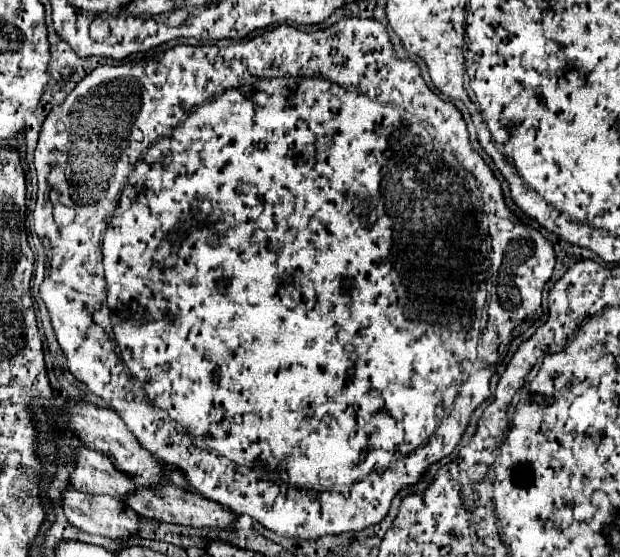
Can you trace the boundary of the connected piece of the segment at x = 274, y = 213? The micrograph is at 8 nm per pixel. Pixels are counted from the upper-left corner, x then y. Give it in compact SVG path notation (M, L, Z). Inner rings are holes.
M344 17L344 19L340 19L340 21L338 21L338 23L334 23L334 25L332 25L332 27L328 27L328 29L318 29L318 31L312 31L312 33L306 33L306 31L300 31L300 29L296 29L296 27L290 27L290 25L280 25L280 27L276 27L276 29L272 29L272 31L268 31L268 33L264 33L264 35L260 35L260 37L254 37L254 39L250 39L250 41L246 41L246 43L234 43L234 45L228 45L228 47L216 47L216 45L194 45L194 47L192 47L192 45L174 45L174 47L170 47L170 49L166 49L166 51L164 51L164 55L162 55L162 59L161 59L161 60L160 60L160 62L159 62L159 63L158 63L158 61L156 61L156 57L154 57L154 59L150 59L150 61L146 61L146 63L140 63L140 65L132 65L132 63L126 63L126 65L118 65L118 67L110 67L110 65L102 65L102 67L96 67L96 69L94 69L94 71L92 71L92 73L88 73L88 75L86 75L86 77L84 77L84 79L82 79L82 81L80 81L80 83L78 83L78 85L76 85L76 87L74 87L74 91L72 91L72 93L70 93L70 95L68 95L68 97L66 97L66 101L64 101L64 103L62 103L62 105L58 105L58 107L54 107L54 109L52 109L52 111L50 111L50 113L48 113L48 117L46 117L46 121L44 121L44 123L42 123L42 129L40 129L40 139L38 139L38 147L36 147L36 151L34 151L34 167L36 167L36 175L38 175L38 199L36 199L36 209L34 209L34 231L36 231L36 233L38 233L38 237L40 237L40 241L42 241L42 245L44 245L44 251L46 251L46 265L48 265L48 273L46 273L46 279L44 279L44 283L42 283L42 285L40 285L40 295L42 295L42 301L44 301L44 303L46 303L46 307L48 307L48 311L50 311L50 319L52 319L52 327L54 327L54 333L56 333L56 337L58 337L58 343L60 343L60 347L62 347L62 351L64 351L64 353L66 353L66 359L68 359L68 369L70 369L70 373L72 373L72 375L74 375L74 377L76 377L76 379L78 379L78 381L82 381L82 383L84 383L84 385L86 385L86 387L88 387L88 389L90 389L90 391L94 391L94 393L96 393L96 395L100 395L100 397L102 397L102 399L104 399L104 401L106 401L106 403L108 403L108 405L110 405L110 407L114 407L114 409L116 409L116 411L117 411L117 412L118 412L118 414L119 414L119 415L120 415L120 417L121 417L121 418L122 418L122 420L123 420L123 421L124 421L124 422L125 422L125 424L126 424L126 425L127 425L127 427L128 427L128 429L129 429L129 431L130 431L130 433L132 433L132 435L134 435L134 437L136 437L136 439L138 439L138 443L140 443L140 445L142 445L142 447L144 447L144 449L148 449L148 451L150 451L150 453L152 453L152 455L154 455L154 457L156 457L156 459L160 459L160 461L164 461L164 463L168 463L168 465L174 465L174 467L178 467L178 469L182 469L182 471L184 471L184 473L186 473L186 477L188 477L188 479L190 479L190 485L192 485L192 487L194 487L194 489L196 489L196 491L198 491L198 493L200 493L200 495L204 495L204 497L206 497L206 499L214 499L214 501L218 501L218 503L222 503L222 505L228 505L228 507L230 507L230 511L234 511L234 513L246 513L246 515L250 515L250 517L254 517L254 519L256 519L256 521L258 521L258 523L262 523L262 525L264 525L264 527L266 527L266 529L270 529L270 531L274 531L274 533L278 533L278 535L284 535L284 537L292 537L292 539L298 539L298 537L300 537L300 539L316 539L316 537L322 537L322 535L328 535L328 533L344 533L344 531L362 531L362 529L364 529L364 527L370 527L370 525L376 525L376 523L380 523L380 521L382 521L382 519L384 519L384 515L386 515L386 513L388 513L388 509L390 509L390 501L392 501L392 497L394 497L394 495L396 495L396 493L398 493L398 491L400 491L400 489L403 489L403 488L407 488L407 487L408 487L408 488L409 488L409 487L412 487L412 486L413 486L413 485L415 485L415 483L417 483L417 482L418 482L418 481L419 481L419 480L420 480L420 479L421 479L421 477L422 477L422 476L421 476L421 475L422 475L422 473L424 473L424 471L426 471L426 467L428 467L428 465L430 465L430 463L434 463L434 461L438 461L438 459L442 459L442 457L446 457L446 455L450 455L450 453L452 453L452 449L454 449L454 447L456 447L456 445L458 445L458 441L460 441L460 437L462 437L462 433L464 433L464 429L466 429L466 425L468 425L468 419L470 419L470 415L472 415L472 411L474 411L474 409L476 409L476 407L478 407L478 405L480 405L480 403L482 403L482 401L484 401L484 399L488 399L488 397L490 397L490 379L491 379L491 377L492 377L492 375L493 375L493 373L494 373L494 372L495 372L495 369L496 369L496 366L497 366L497 365L498 365L498 364L499 364L499 363L500 363L500 361L501 361L501 360L502 360L502 359L501 359L501 355L500 355L500 354L499 354L499 351L498 351L498 350L499 350L499 349L502 349L502 347L506 347L506 345L508 345L508 343L510 343L510 341L512 341L512 339L514 339L514 337L516 337L516 335L520 335L520 333L522 333L522 331L526 331L526 329L528 329L528 327L530 327L530 325L532 325L532 323L534 323L534 321L536 321L536 319L538 319L538 317L540 317L540 315L542 315L542 307L540 307L540 299L542 299L542 287L544 287L544 285L546 285L546 281L548 281L548 279L550 279L550 277L552 277L552 269L554 269L554 261L556 261L556 257L554 257L554 249L552 249L552 243L550 243L550 241L548 241L548 239L544 239L544 237L542 237L542 235L540 235L540 233L538 233L538 231L536 231L536 229L530 229L530 227L526 227L526 225L524 225L524 223L520 223L520 221L518 221L518 219L516 219L516 217L514 217L514 213L512 213L512 211L510 211L510 209L508 209L508 207L506 207L506 203L504 203L504 197L502 197L502 189L500 189L500 181L498 181L498 179L496 179L496 177L494 177L494 175L492 175L492 169L490 169L490 167L488 167L488 165L486 165L486 163L484 163L484 161L482 161L482 157L480 157L480 155L478 155L478 153L476 153L476 151L474 151L474 149L472 149L472 147L470 147L470 141L468 141L468 131L466 131L466 121L464 121L464 119L462 119L462 113L460 113L460 111L458 111L458 109L456 109L456 107L454 107L454 105L452 105L452 103L450 103L450 101L442 101L442 99L440 99L440 97L438 97L438 95L436 95L436 93L432 93L432 91L430 91L430 87L428 87L428 85L426 85L426 83L424 83L424 79L422 79L422 77L420 77L420 69L418 69L418 67L416 67L416 63L410 63L410 61L400 61L400 59L396 59L396 57L394 57L394 49L392 49L392 43L390 43L390 39L388 39L388 33L386 33L386 27L384 27L384 25L382 25L382 23L378 23L378 21L376 21L376 19L358 19L358 17ZM196 103L204 103L204 105L202 105L202 107L198 107L198 111L194 111L194 115L188 115L188 113L190 113L190 111L192 111L192 109L194 109L194 107L196 107ZM410 123L414 123L414 151L410 151ZM58 203L64 203L64 205L70 205L70 207L74 207L74 209L76 209L76 219L74 219L74 221L72 221L72 225L66 225L66 227L60 227L60 225L56 225L56 221L54 221L54 219L52 219L52 209L54 209L54 205L58 205ZM100 261L104 261L104 263L106 263L106 281L104 281L104 279L102 279L102 265L100 265ZM106 291L108 291L108 307L110 307L110 319L112 319L112 325L114 325L114 329L112 329L112 333L114 333L114 339L116 339L116 343L118 343L118 349L120 349L120 355L118 355L118 353L116 353L116 343L114 343L114 341L112 341L112 337L110 337L110 333L106 333L106 331L104 331L104 329L102 329L102 327L100 327L100 325L98 325L98 323L94 323L94 319L92 319L92 315L94 315L94 313L96 313L96 311L98 311L98 309L100 309L100 307L102 307L102 303L104 303L104 299L106 299ZM238 465L244 465L244 467L250 467L250 469L254 469L254 471L258 471L258 473L260 473L260 475L262 475L262 477L266 477L266 479L260 479L260 477L256 477L256 475L254 475L254 473L248 473L248 471L246 471L246 469L240 469L240 467L238 467ZM363 479L364 479L364 481L362 481L362 483L358 483L358 489L352 489L352 491L350 491L350 488L351 488L351 486L352 486L352 484L353 484L353 483L355 483L355 482L357 482L357 481L361 481L361 480L363 480Z

